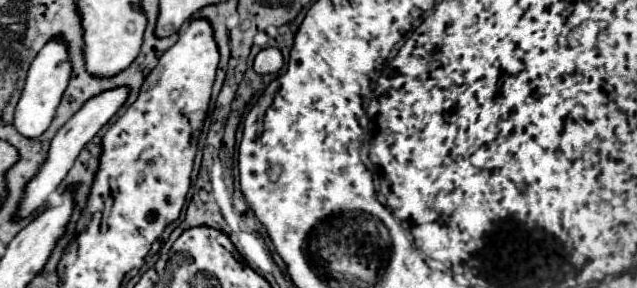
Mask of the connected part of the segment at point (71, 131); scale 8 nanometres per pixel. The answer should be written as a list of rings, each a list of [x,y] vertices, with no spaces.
[[[118,85],[118,87],[112,87],[112,89],[106,89],[106,91],[100,91],[98,95],[94,95],[92,99],[88,99],[88,103],[84,103],[84,107],[80,107],[80,111],[76,115],[72,115],[72,119],[56,133],[56,137],[52,139],[52,145],[50,145],[50,153],[48,153],[48,159],[46,163],[42,165],[42,169],[38,171],[38,175],[26,185],[26,193],[22,197],[22,203],[20,203],[20,211],[18,215],[20,217],[26,217],[30,215],[32,211],[36,211],[38,207],[42,207],[48,199],[48,195],[58,187],[58,183],[66,177],[68,169],[72,167],[74,159],[78,157],[78,153],[82,151],[82,147],[114,117],[114,113],[126,103],[130,95],[130,87],[128,85]]]

